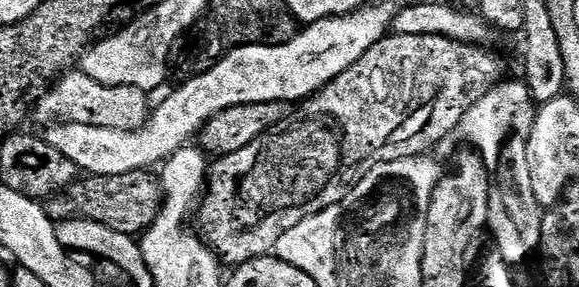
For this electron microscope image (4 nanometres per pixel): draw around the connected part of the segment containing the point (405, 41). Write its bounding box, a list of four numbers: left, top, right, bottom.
[197,32,504,267]

